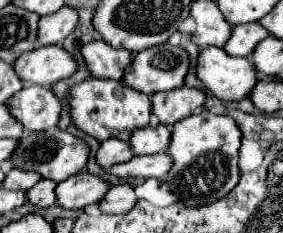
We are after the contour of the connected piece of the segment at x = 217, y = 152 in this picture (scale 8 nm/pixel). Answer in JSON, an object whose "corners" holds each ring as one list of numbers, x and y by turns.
{"corners":[[208,110,192,114,172,128,172,142,168,154,174,158,174,166,164,178,170,188,188,206,200,206,224,198,240,180,238,174,238,150,242,144,242,132,234,118,216,116]]}

